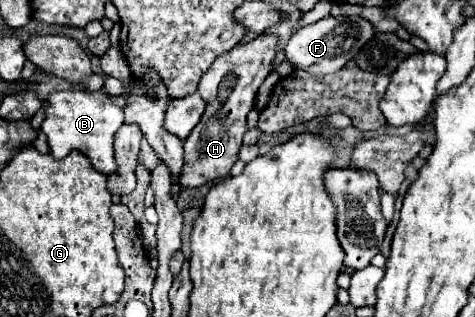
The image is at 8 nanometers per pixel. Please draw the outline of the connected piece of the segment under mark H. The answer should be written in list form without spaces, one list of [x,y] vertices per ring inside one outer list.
[[[263,32],[249,44],[237,44],[229,52],[221,54],[213,62],[213,68],[209,68],[209,72],[205,72],[205,76],[201,78],[199,94],[205,100],[207,108],[199,124],[183,142],[185,164],[179,178],[183,188],[195,188],[229,176],[229,170],[237,160],[237,152],[243,142],[243,134],[247,132],[247,114],[249,110],[253,110],[259,86],[273,70],[277,40],[279,38],[275,34]]]

